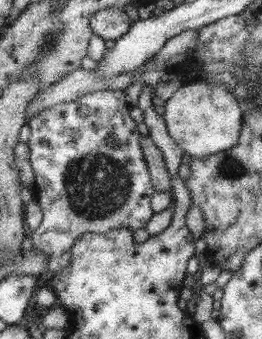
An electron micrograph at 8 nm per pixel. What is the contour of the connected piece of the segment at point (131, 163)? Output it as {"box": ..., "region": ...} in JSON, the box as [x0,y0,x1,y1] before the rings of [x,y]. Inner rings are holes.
{"box":[28,89,156,275],"region":[[[117,89],[115,92],[111,92],[111,90],[98,90],[86,94],[76,101],[57,104],[57,106],[53,106],[53,108],[43,110],[39,116],[35,116],[35,118],[29,122],[29,125],[32,128],[32,135],[28,143],[31,147],[33,168],[36,172],[36,187],[34,192],[44,211],[43,225],[33,234],[34,248],[49,261],[50,275],[61,274],[61,272],[65,272],[67,268],[71,268],[71,264],[73,264],[75,259],[74,248],[83,234],[90,232],[107,233],[113,229],[117,229],[117,227],[129,227],[129,229],[137,230],[148,226],[148,223],[152,221],[151,216],[154,214],[153,210],[151,210],[151,196],[153,196],[156,191],[153,189],[153,186],[151,186],[151,172],[148,170],[148,162],[145,159],[144,148],[141,147],[139,132],[137,132],[137,128],[135,128],[135,122],[133,122],[131,116],[129,116],[129,106],[125,104],[125,96],[123,96],[121,89]],[[81,106],[87,106],[89,108],[88,116],[83,116],[83,114],[81,114]],[[111,135],[115,135],[115,137],[119,139],[119,146],[117,146],[117,148],[107,146],[107,137]]]}

